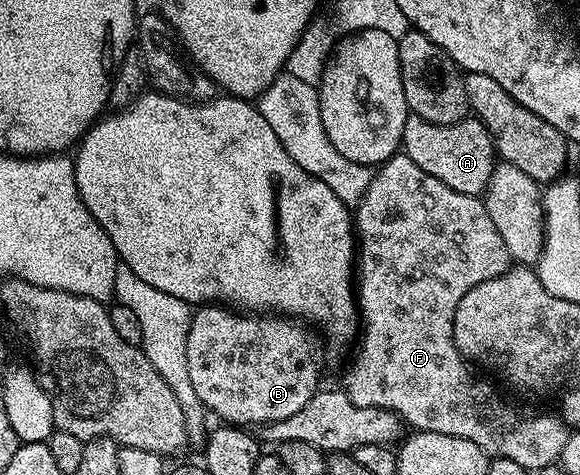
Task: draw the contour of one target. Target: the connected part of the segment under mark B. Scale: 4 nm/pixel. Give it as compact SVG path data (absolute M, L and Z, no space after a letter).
M204 305L199 309L193 310L192 320L190 321L190 333L186 337L186 365L190 369L190 385L194 385L194 393L198 393L198 401L203 405L205 412L217 415L217 420L223 421L228 425L235 425L245 429L251 428L251 423L263 425L274 421L283 421L285 417L291 417L293 413L298 413L310 397L321 386L320 367L316 364L316 351L312 348L312 339L308 336L308 331L303 322L297 321L292 317L281 317L275 313L241 313L236 309L229 309L224 305Z

